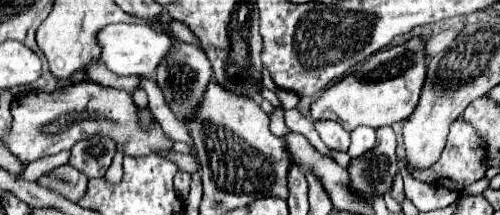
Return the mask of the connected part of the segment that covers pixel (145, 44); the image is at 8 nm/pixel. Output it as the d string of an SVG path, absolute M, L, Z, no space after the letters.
M111 23L97 33L97 45L101 47L101 61L109 71L117 75L153 77L157 65L169 53L171 39L145 23Z

